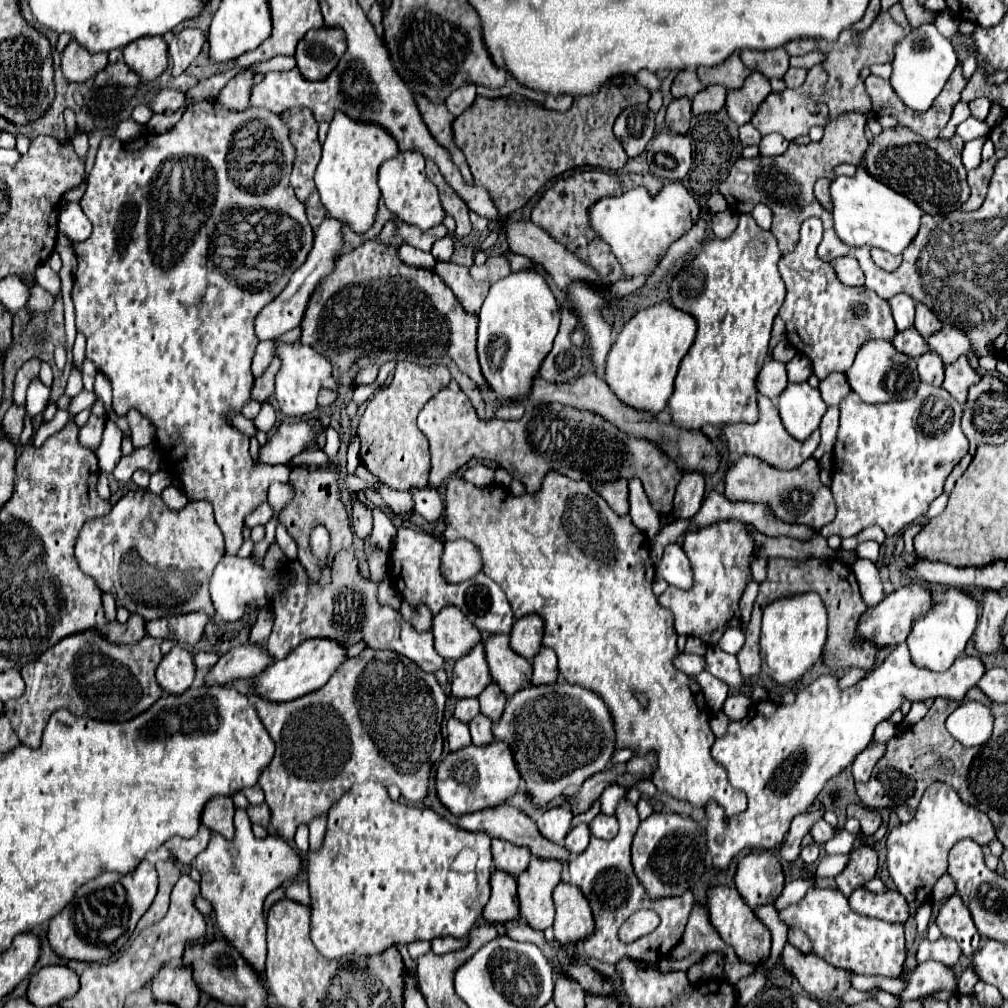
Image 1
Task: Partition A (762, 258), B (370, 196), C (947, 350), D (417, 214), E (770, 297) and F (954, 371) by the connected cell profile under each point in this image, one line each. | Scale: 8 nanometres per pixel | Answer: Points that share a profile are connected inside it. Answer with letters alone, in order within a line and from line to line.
A E
B
C
D
F

